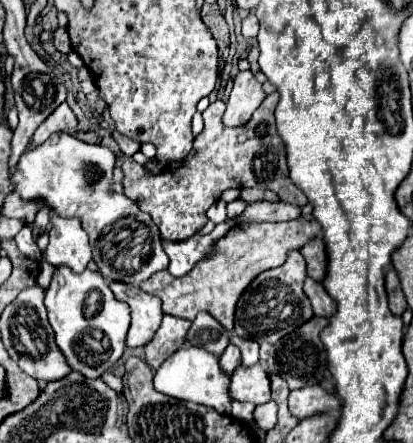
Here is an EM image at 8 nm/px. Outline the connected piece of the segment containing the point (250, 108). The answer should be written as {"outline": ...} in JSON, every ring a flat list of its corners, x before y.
{"outline":[[251,71,237,73,233,81,233,89,227,99,223,125,225,127,245,125,263,99,265,99,265,93,261,89,261,83,253,77,253,73]]}

